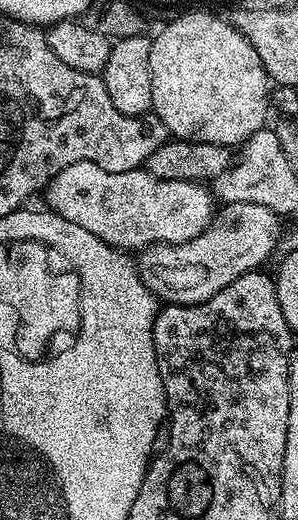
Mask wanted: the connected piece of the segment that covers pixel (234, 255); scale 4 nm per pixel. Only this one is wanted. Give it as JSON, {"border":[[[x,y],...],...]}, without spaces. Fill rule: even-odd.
{"border":[[[229,203],[212,220],[210,227],[192,241],[176,245],[151,245],[137,257],[139,278],[160,302],[169,305],[196,305],[229,287],[233,279],[254,273],[281,245],[280,214],[255,203]]]}

